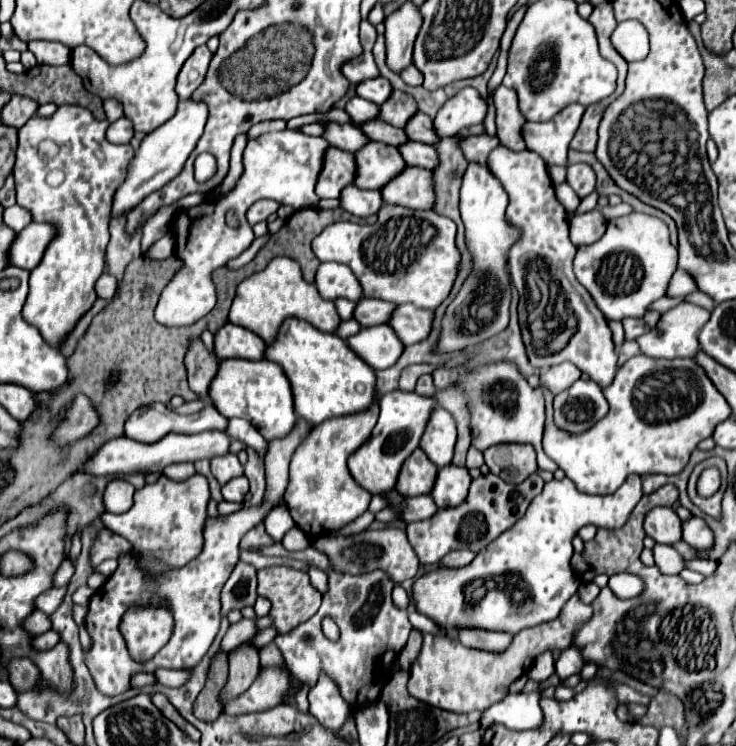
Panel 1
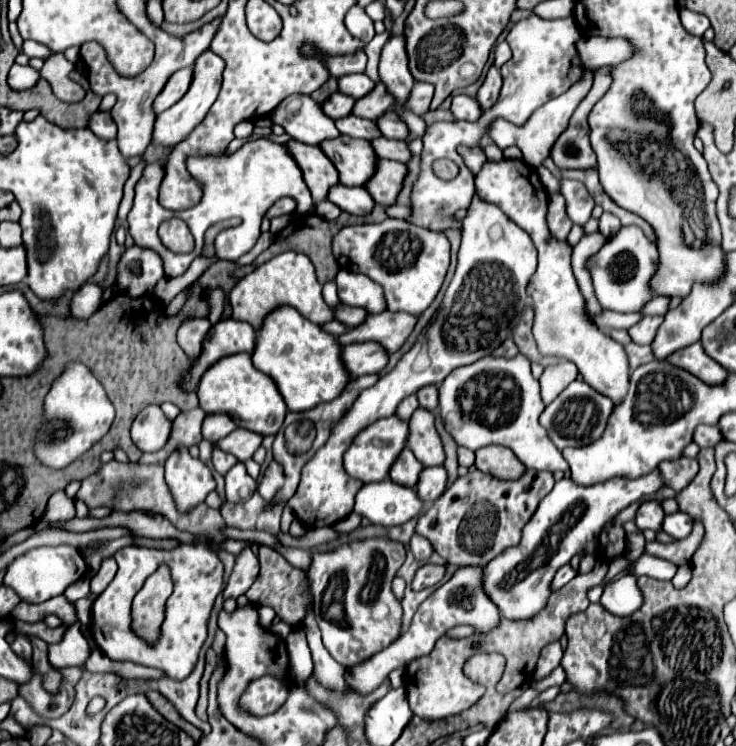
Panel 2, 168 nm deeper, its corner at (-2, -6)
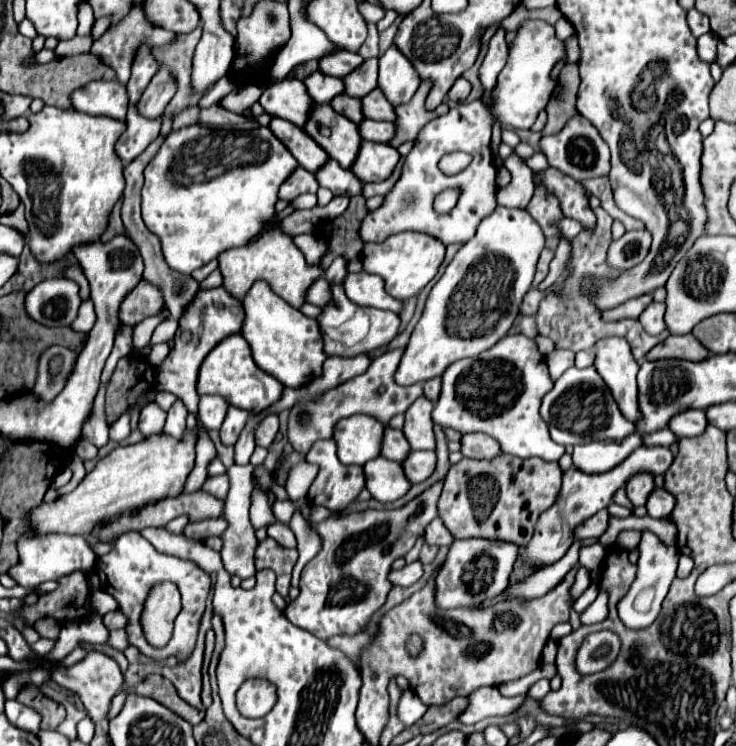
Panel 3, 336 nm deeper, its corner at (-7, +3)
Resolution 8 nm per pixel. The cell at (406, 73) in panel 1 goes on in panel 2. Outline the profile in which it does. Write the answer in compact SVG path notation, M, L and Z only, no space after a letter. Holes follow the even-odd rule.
M416 83L414 89L412 89L412 95L406 103L408 109L412 109L416 115L424 115L430 107L430 101L432 101L432 95L434 95L434 87L430 83Z

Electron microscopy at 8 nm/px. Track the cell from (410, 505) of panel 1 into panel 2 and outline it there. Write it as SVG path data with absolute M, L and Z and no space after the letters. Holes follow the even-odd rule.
M392 479L366 483L358 495L354 511L380 525L402 525L422 513L422 501L412 487L402 487Z

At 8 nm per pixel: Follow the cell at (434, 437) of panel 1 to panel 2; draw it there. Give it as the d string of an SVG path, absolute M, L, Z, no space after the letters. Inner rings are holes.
M418 407L418 411L414 411L414 415L410 417L408 427L410 427L410 433L406 439L406 447L412 449L416 459L426 467L442 465L444 449L434 429L434 415L424 407Z

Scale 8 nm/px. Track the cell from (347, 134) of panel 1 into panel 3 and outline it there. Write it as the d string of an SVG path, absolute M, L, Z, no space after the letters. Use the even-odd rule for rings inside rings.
M281 80L265 88L265 92L259 98L259 104L263 110L271 116L283 118L293 122L299 128L305 128L309 114L315 106L311 96L307 94L307 88L301 80Z

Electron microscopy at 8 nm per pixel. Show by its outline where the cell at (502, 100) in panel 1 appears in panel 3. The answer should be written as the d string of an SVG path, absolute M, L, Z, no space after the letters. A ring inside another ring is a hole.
M499 28L495 36L489 42L487 56L479 68L479 80L485 88L485 92L491 92L497 82L497 74L503 70L507 60L507 42L505 42L505 30Z

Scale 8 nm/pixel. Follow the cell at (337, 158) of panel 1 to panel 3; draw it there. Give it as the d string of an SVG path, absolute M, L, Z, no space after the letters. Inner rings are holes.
M273 118L269 128L287 146L287 150L295 156L299 166L303 166L305 170L317 174L317 170L327 164L327 160L329 160L327 152L319 144L315 144L313 138L309 134L305 134L303 130L299 130L295 124L291 124L283 118Z

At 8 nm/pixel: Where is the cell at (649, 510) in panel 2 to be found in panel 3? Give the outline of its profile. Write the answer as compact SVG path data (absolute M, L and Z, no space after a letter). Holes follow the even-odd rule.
M641 474L639 478L631 478L631 482L627 482L627 496L633 502L633 506L645 506L653 490L655 482L651 474Z

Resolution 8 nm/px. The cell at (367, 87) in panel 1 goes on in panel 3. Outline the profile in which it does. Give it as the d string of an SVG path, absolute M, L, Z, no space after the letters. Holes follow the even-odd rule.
M339 50L339 54L331 54L331 58L323 58L321 64L321 72L335 76L335 78L345 78L347 74L351 74L355 68L359 68L363 64L363 58L355 52L349 50Z

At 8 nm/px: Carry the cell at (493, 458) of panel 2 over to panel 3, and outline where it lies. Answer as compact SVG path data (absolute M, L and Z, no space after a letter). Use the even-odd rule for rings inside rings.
M465 434L461 440L461 452L465 458L475 458L475 460L493 460L501 454L499 442L491 438L489 434Z

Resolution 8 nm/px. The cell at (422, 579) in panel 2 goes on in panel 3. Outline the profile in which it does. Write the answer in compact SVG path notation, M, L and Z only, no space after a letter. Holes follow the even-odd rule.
M419 560L413 562L413 564L403 566L403 568L397 570L397 572L391 572L391 574L389 574L391 582L393 582L393 584L401 584L401 586L411 586L411 584L415 584L421 576L423 576L423 564L421 564Z

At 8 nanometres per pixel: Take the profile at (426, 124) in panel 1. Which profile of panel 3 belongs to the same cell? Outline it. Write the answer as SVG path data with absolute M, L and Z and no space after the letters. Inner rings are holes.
M377 88L371 94L367 94L365 100L361 100L363 112L367 118L371 120L385 120L385 122L395 122L395 108L391 106L391 102L383 96L383 92Z

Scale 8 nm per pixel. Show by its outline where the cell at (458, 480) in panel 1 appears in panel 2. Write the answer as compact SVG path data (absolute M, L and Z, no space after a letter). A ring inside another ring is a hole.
M424 467L416 483L418 497L428 505L434 503L446 491L446 471L444 467Z

